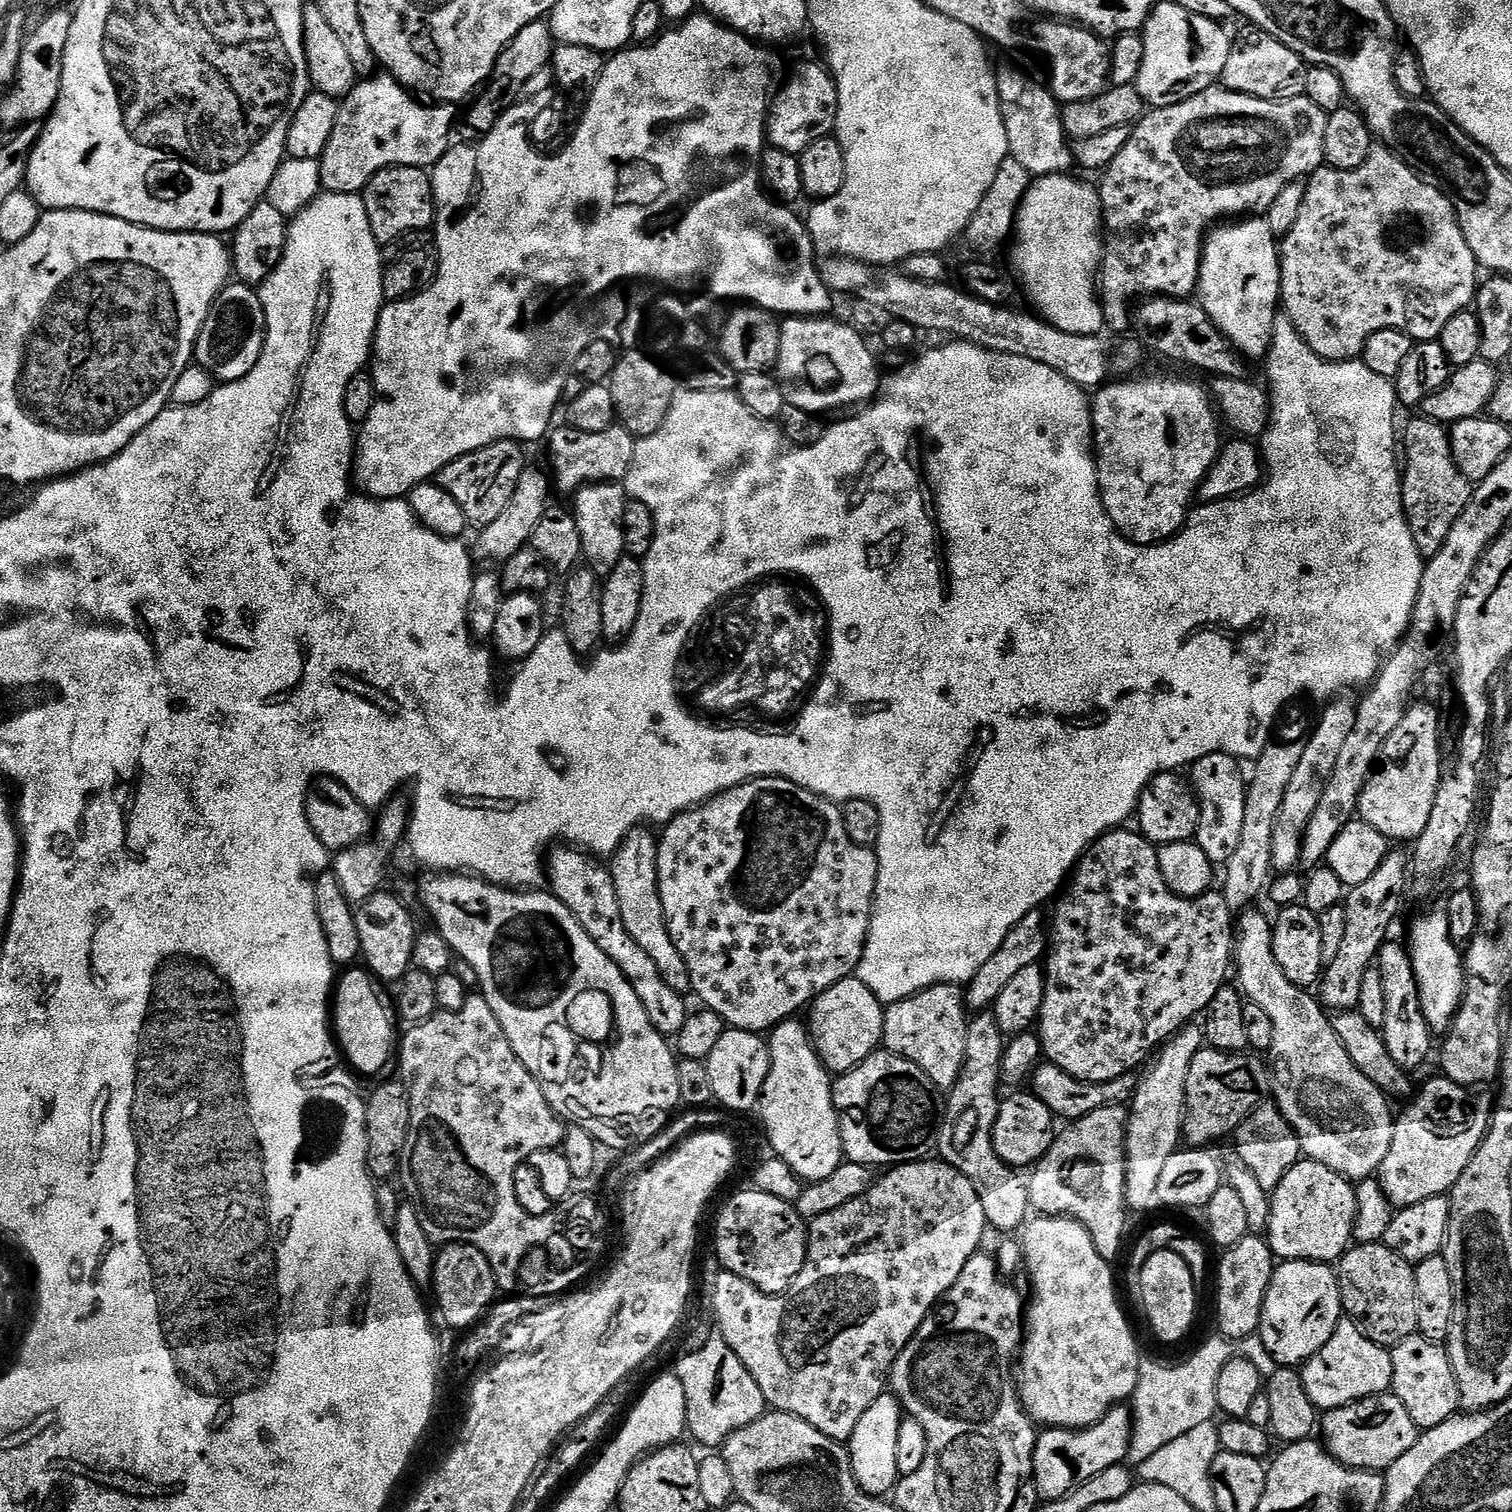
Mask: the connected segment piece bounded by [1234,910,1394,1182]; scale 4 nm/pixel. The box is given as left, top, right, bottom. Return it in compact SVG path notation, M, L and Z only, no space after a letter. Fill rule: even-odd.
M1252 911L1239 913L1234 928L1234 972L1240 975L1241 993L1262 1006L1274 1026L1270 1053L1274 1103L1296 1131L1301 1153L1307 1159L1322 1162L1322 1166L1330 1166L1330 1170L1353 1182L1375 1177L1390 1150L1394 1111L1388 1105L1389 1097L1350 1062L1350 1054L1338 1042L1329 1013L1319 999L1282 974L1282 966L1274 958L1273 921Z

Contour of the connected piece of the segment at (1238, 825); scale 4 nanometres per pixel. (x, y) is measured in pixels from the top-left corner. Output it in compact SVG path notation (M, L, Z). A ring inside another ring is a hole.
M1221 752L1206 754L1206 758L1198 758L1190 765L1192 791L1196 793L1196 801L1200 803L1200 821L1194 843L1202 846L1202 851L1206 853L1206 858L1210 858L1213 866L1227 865L1228 860L1234 858L1234 850L1238 850L1238 842L1242 838L1248 785L1245 773L1243 776L1240 768L1241 761Z

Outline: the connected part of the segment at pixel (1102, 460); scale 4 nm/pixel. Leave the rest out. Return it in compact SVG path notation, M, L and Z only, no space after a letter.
M1144 376L1141 380L1132 379L1136 378L1120 378L1115 382L1109 382L1091 397L1096 477L1100 487L1100 500L1104 503L1106 514L1112 519L1112 524L1116 527L1117 532L1125 536L1127 540L1131 540L1133 544L1151 546L1160 544L1164 540L1171 540L1184 527L1184 521L1187 520L1188 513L1194 504L1192 496L1194 500L1200 491L1200 484L1206 478L1210 466L1214 466L1216 456L1221 450L1220 428L1222 429L1222 421L1218 415L1217 405L1205 385L1203 388L1202 385L1195 384L1192 380L1183 380L1180 376Z

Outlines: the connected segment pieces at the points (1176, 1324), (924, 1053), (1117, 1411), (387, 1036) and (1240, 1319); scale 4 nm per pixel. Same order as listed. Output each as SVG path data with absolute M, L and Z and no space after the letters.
M1163 1248L1158 1250L1158 1254L1150 1254L1150 1258L1146 1258L1138 1295L1144 1303L1149 1326L1162 1343L1176 1344L1191 1330L1196 1320L1196 1292L1198 1286L1190 1274L1190 1266L1186 1266L1186 1262L1182 1262L1182 1258L1178 1258L1171 1248Z
M935 984L885 1007L882 1044L887 1051L914 1062L937 1088L950 1090L964 1068L969 1019L965 993L955 984Z
M1117 1406L1088 1428L1044 1428L1036 1437L1032 1484L1041 1501L1057 1500L1070 1494L1078 1486L1090 1482L1094 1474L1110 1470L1110 1466L1124 1464L1132 1441L1132 1410Z
M360 966L349 967L345 972L348 973L341 980L339 977L334 988L334 1036L345 1058L362 1075L372 1076L387 1066L391 1056L393 1059L394 1045L398 1040L398 1032L396 1036L396 1028L392 1025L394 1016L389 1005L387 1008L380 1001L378 984L371 972Z
M1249 1234L1242 1238L1233 1248L1227 1249L1220 1260L1220 1269L1215 1269L1214 1284L1216 1280L1216 1324L1220 1327L1219 1335L1229 1342L1244 1340L1247 1336L1255 1337L1260 1331L1262 1306L1266 1298L1266 1290L1270 1286L1270 1278L1274 1271L1274 1257L1272 1247L1267 1239L1260 1234Z

